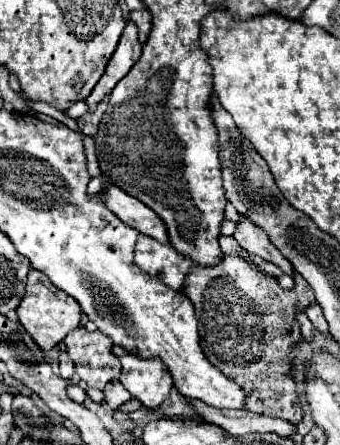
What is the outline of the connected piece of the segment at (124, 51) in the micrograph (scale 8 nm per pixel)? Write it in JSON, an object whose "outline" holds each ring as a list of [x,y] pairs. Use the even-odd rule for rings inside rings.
{"outline":[[[127,24],[125,32],[121,36],[121,42],[117,46],[117,52],[113,54],[109,68],[105,70],[105,76],[101,76],[101,80],[97,82],[97,86],[93,88],[91,96],[87,98],[87,106],[89,112],[95,112],[97,104],[109,96],[113,92],[113,88],[117,86],[117,82],[129,74],[129,70],[135,66],[135,62],[141,58],[141,42],[137,40],[137,26]]]}

